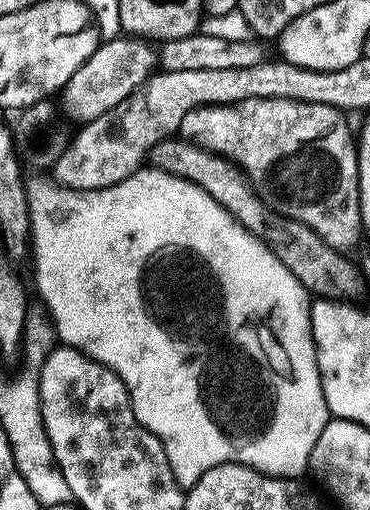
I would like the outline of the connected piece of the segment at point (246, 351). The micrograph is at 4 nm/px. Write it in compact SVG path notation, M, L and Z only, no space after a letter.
M142 168L137 172L125 178L123 182L118 182L115 186L108 188L100 188L99 190L75 191L65 188L57 188L53 181L29 183L28 201L30 204L30 236L32 239L32 258L34 254L34 282L38 285L38 294L46 301L46 306L50 309L50 314L54 317L52 321L53 329L62 337L61 341L65 345L72 346L79 350L82 354L87 354L89 358L96 359L100 364L104 364L112 372L116 372L116 376L120 376L120 380L126 386L126 391L130 394L130 403L134 409L134 414L140 420L140 424L148 432L152 432L160 440L160 444L164 448L164 452L168 456L168 464L172 468L174 478L178 481L178 485L183 488L195 486L200 480L200 476L204 476L204 472L208 472L217 466L223 466L226 462L238 462L241 466L251 466L253 470L258 470L261 474L273 474L284 478L297 479L298 474L306 474L310 464L310 453L312 448L316 448L316 440L320 440L320 432L324 432L326 423L331 421L332 415L330 409L326 406L324 400L324 392L322 391L322 381L320 380L320 372L318 371L318 351L314 349L314 333L310 331L310 306L306 302L307 287L296 280L296 276L292 276L292 272L288 272L288 268L284 268L284 264L276 257L272 251L266 247L265 242L261 238L250 234L238 223L236 218L227 212L223 206L216 204L216 200L212 200L212 196L208 196L208 192L204 192L198 186L193 186L188 180L177 178L171 174L165 174L153 168Z

